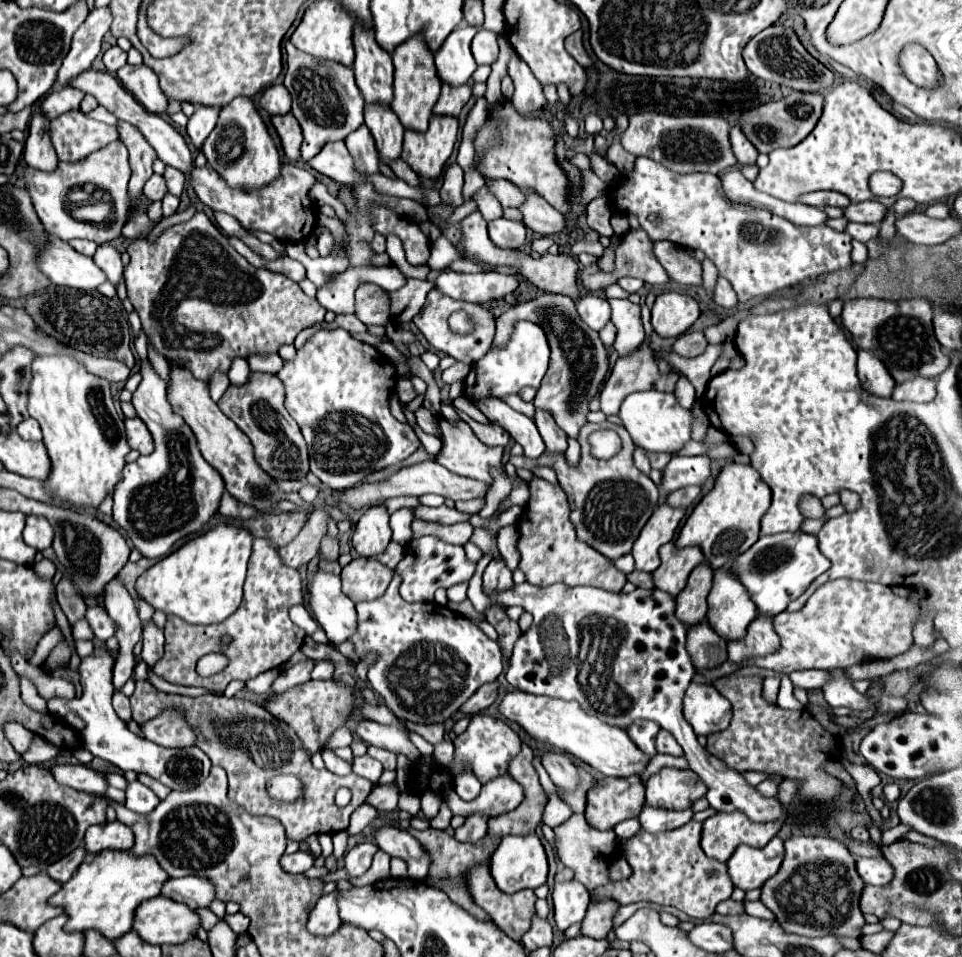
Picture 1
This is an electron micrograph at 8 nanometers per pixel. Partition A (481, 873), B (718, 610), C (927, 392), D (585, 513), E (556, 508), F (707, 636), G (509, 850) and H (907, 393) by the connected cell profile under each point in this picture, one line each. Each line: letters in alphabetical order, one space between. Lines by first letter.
A
B
C H
D
E
F
G

